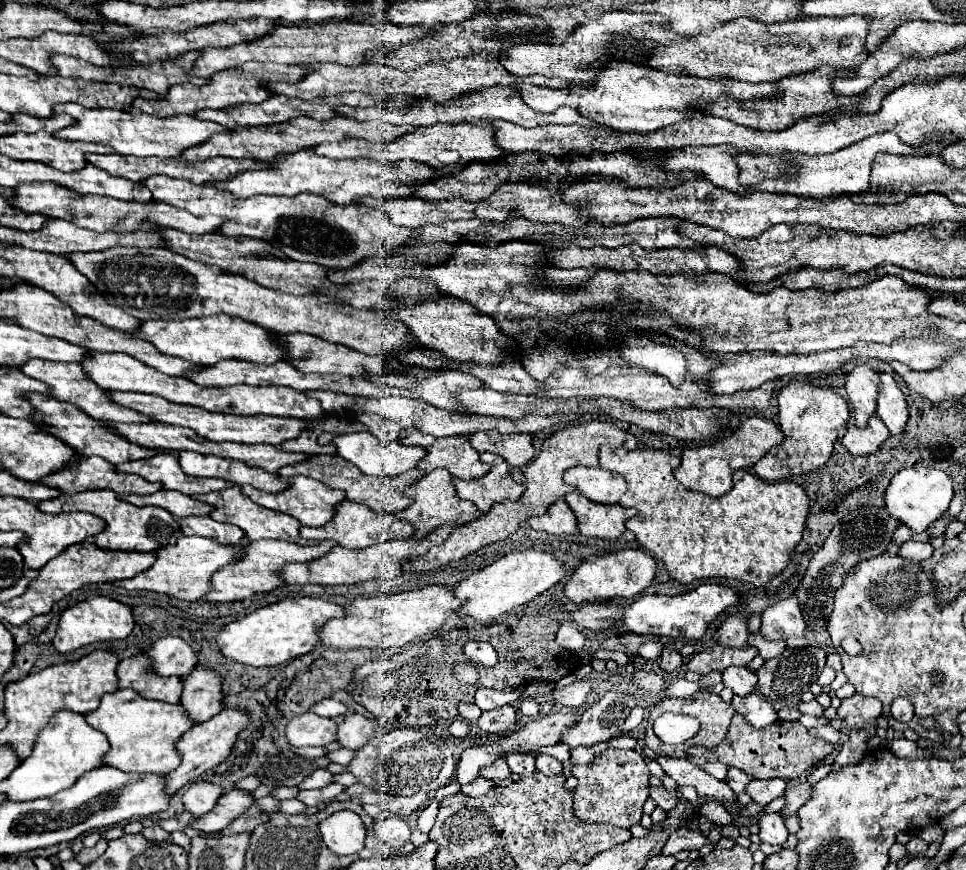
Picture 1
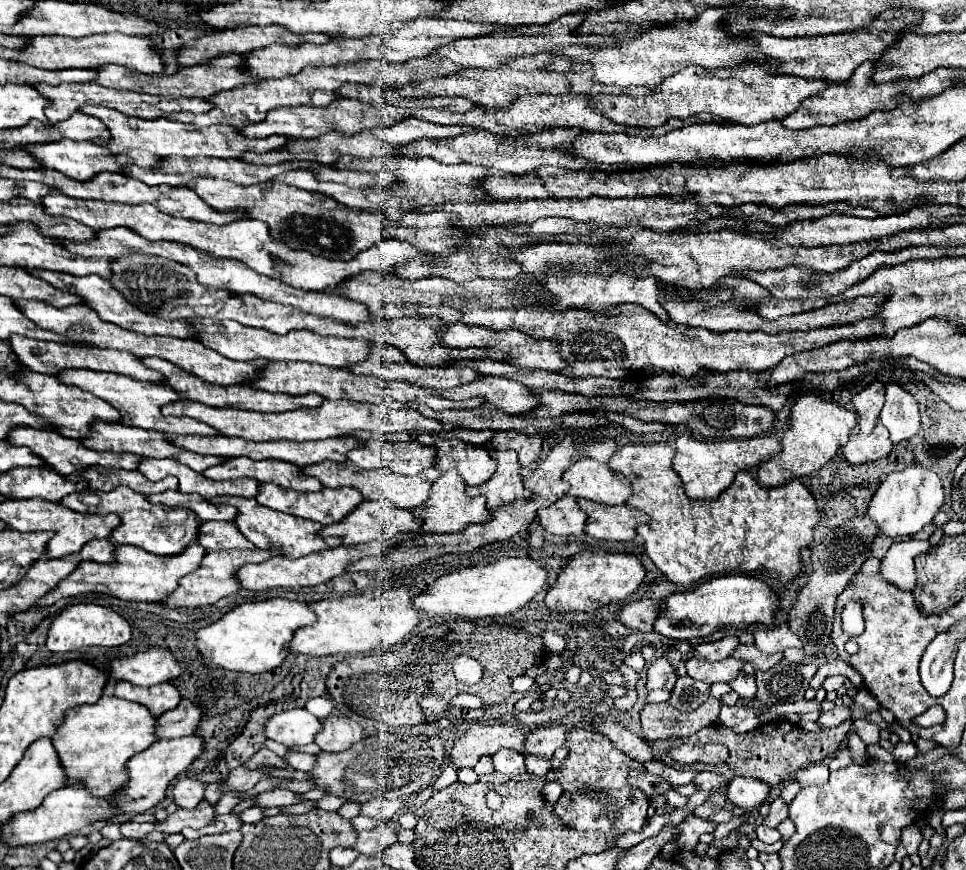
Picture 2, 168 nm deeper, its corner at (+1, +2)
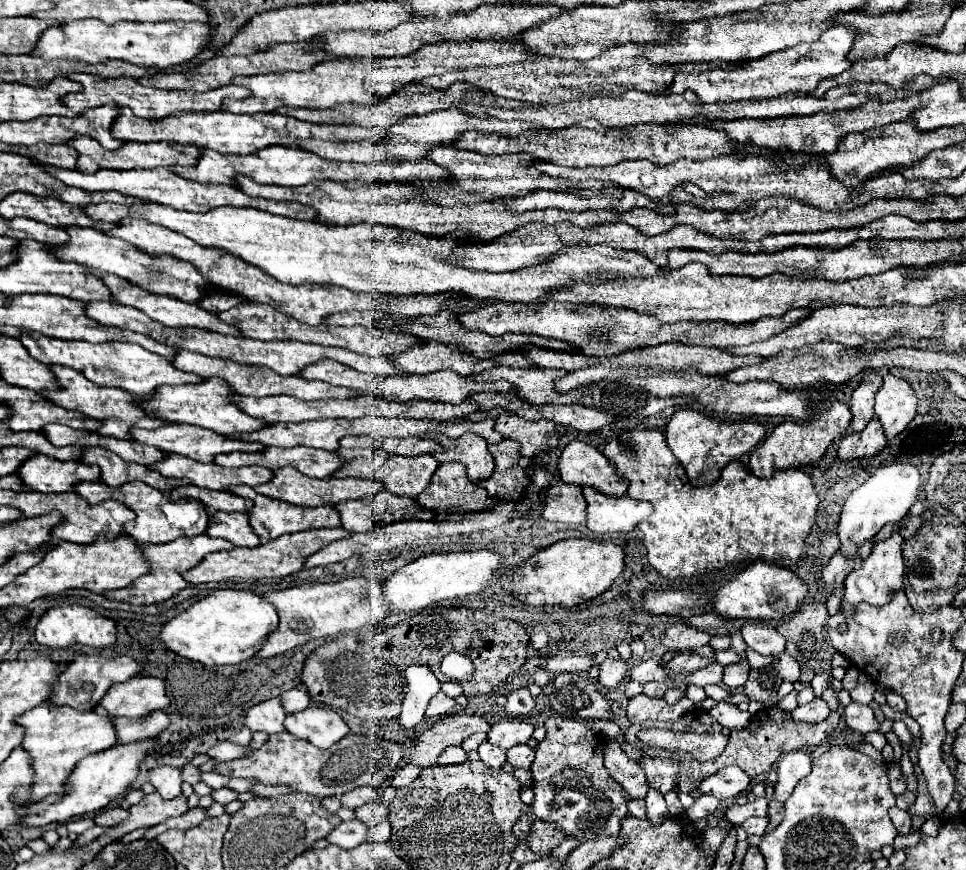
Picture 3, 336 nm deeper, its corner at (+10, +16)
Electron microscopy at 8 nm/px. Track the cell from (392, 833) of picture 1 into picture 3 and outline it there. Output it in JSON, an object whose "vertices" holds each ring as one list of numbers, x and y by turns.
{"vertices":[[347,820,347,822,341,822,339,826,335,826,327,836,325,840,333,846,339,846,339,848,345,848,345,850,351,850,355,846,359,846,361,842,365,842,369,838,369,828,359,822,359,820]]}

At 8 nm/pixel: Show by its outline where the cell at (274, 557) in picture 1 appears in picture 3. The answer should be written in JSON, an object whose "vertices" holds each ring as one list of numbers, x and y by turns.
{"vertices":[[201,534,197,538,181,538,181,540,173,540,173,542,167,542,167,544,159,544,159,546,145,546,141,548,145,560,149,562,149,572,143,574,141,578,137,578,135,584,129,584,125,590,111,590,111,592,105,592,105,598,113,600,113,602,127,602,127,604,133,604,133,606,149,606,149,604,155,604,155,602,163,602,167,598,171,598,173,594,177,594,179,590,183,590,185,586,189,586,181,572,197,566,207,554,211,552,217,552,217,550,231,550,233,546,227,542,227,540,221,540,221,538,209,538,207,534]]}

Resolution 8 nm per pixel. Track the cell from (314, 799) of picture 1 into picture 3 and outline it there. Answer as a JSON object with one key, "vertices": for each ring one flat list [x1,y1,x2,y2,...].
{"vertices":[[219,788,219,790,213,790,211,792,211,798,215,802,219,802,219,804,229,804,229,802,233,802,237,798,237,792,227,790,227,788]]}

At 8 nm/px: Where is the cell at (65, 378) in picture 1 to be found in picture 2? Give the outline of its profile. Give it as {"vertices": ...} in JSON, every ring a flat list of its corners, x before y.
{"vertices":[[74,368,74,370,60,370,56,374,60,382,78,386,114,406,120,412,120,422,126,426,138,426,138,428,148,428,148,430,158,430,158,432,174,432,174,434,202,434,202,436,216,436,216,430,210,430,204,422,194,422,194,418,170,418,162,416,160,406,162,402,178,402,182,398,176,396,174,390,162,384,150,384,150,382,138,382,134,378,126,378,122,374,106,374,106,372,96,372,96,370,86,370,86,368]]}

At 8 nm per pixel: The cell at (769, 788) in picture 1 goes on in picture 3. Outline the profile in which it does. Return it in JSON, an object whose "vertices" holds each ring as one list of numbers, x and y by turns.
{"vertices":[[727,766,723,770,719,770,717,774,705,778,697,790,701,794,709,794,719,800,731,800,731,798,739,796,741,792,745,792,749,784,751,784,751,778,741,768]]}

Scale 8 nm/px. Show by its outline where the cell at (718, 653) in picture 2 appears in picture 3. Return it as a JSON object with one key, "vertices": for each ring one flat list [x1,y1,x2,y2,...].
{"vertices":[[671,624,661,642,669,648,669,650,681,650,681,648,697,648,697,646,705,646,709,644,711,640,711,634,703,632,703,630,697,630,697,628,691,628,687,624]]}

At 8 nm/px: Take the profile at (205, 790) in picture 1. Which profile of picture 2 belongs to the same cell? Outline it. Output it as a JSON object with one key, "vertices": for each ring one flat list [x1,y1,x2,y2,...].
{"vertices":[[180,780,176,782,172,794,174,794,174,802,180,806,180,808,186,808,186,810,194,810,202,798,204,798,204,788,206,784,200,782,200,780]]}

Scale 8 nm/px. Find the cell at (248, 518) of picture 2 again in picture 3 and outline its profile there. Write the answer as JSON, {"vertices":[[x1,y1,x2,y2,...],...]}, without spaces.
{"vertices":[[237,486,237,488,229,488,229,490,237,496,241,496,241,498,253,498,255,506,249,510,249,518,251,518,251,526,253,526,255,534,263,542,279,538,281,534,291,534,291,532,301,532,301,530,311,530,311,528,337,528,337,526,341,526,339,512,333,506,301,508,301,506,293,506,289,502,279,502,279,500,273,500,273,498,265,498,265,496,257,494,251,486]]}

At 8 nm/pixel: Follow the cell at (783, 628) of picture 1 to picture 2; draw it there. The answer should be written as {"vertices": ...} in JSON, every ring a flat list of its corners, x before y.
{"vertices":[[778,622,776,626,770,626,770,628,758,628,754,632,754,638,756,638,756,646,760,650,766,650,768,654,774,654,778,650,784,650,788,646,802,646,800,638,790,630,788,622]]}

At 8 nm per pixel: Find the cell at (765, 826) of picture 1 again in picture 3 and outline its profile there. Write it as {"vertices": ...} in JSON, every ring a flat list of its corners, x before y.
{"vertices":[[749,818,749,820,745,820,743,828,745,828,747,834,763,836,765,834,765,828,767,828,767,818]]}

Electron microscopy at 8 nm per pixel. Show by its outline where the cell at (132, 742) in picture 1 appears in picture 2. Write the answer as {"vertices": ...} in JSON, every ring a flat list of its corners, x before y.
{"vertices":[[104,694,96,704,76,706,52,736,54,748,58,750,68,776,66,784,82,780,90,786,94,796,112,796,128,782,128,760,158,740,156,724,158,718,150,714,146,706,116,696]]}

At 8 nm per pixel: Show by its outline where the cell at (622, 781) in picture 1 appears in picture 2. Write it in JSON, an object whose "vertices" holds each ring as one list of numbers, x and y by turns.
{"vertices":[[574,730,568,742,568,758,558,768,558,782,564,788,564,794,556,802,554,810,566,822,566,826,574,830,600,830,600,832,640,832,646,822,648,796,634,788,630,780,630,772,644,772,644,764,634,762,626,754,622,754,614,744,602,734,594,730]]}

